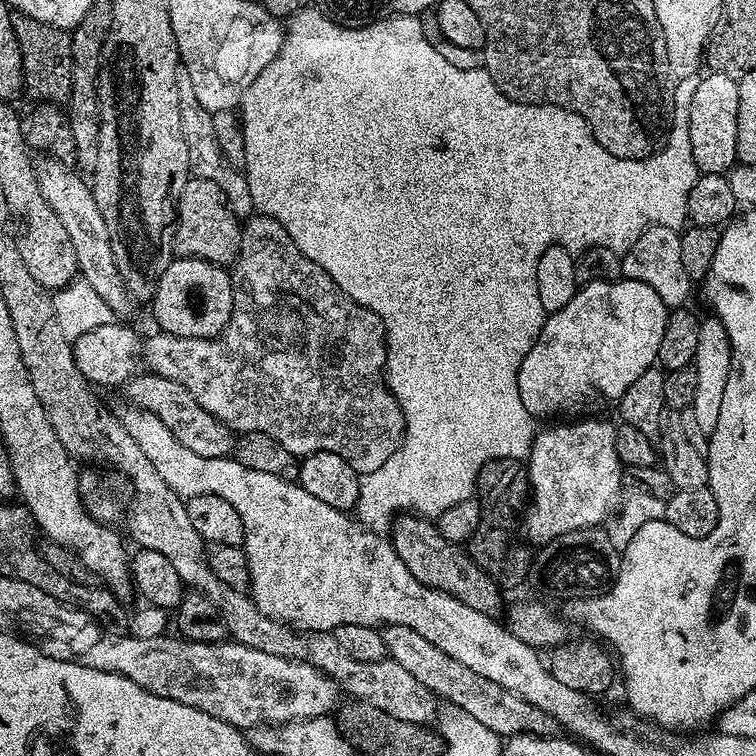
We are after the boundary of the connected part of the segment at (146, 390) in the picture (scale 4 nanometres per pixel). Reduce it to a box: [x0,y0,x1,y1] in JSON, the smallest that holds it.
[126,374,234,458]

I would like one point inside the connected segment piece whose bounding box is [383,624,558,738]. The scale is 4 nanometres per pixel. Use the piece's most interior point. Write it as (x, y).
(504, 713)

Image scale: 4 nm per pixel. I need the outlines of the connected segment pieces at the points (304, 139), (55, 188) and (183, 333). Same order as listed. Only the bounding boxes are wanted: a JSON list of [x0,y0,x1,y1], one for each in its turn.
[[242,6,698,534],[36,158,134,314],[150,256,232,340]]

